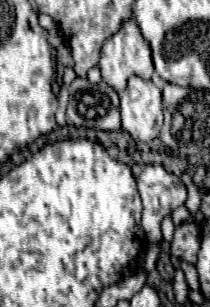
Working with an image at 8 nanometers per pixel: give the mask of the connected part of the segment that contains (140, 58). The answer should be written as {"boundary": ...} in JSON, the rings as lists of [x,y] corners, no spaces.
{"boundary":[[[126,20],[122,28],[102,44],[98,68],[102,72],[102,80],[116,92],[126,86],[130,76],[140,76],[144,80],[152,78],[154,64],[150,46],[134,20]]]}

